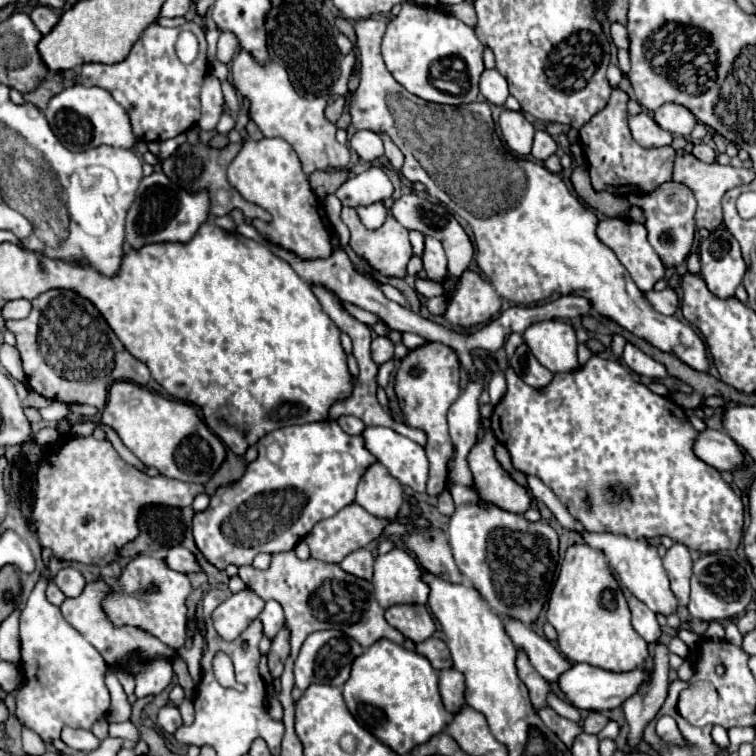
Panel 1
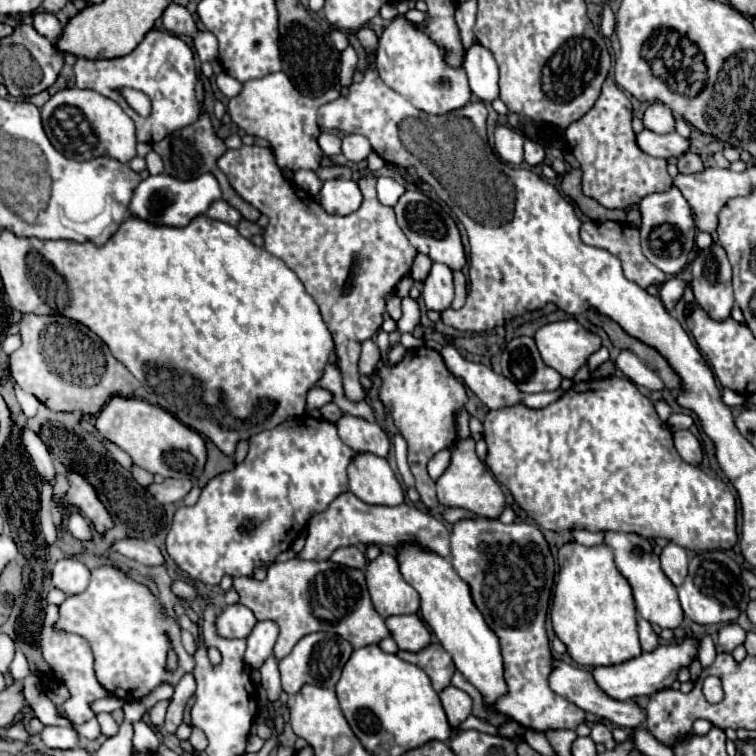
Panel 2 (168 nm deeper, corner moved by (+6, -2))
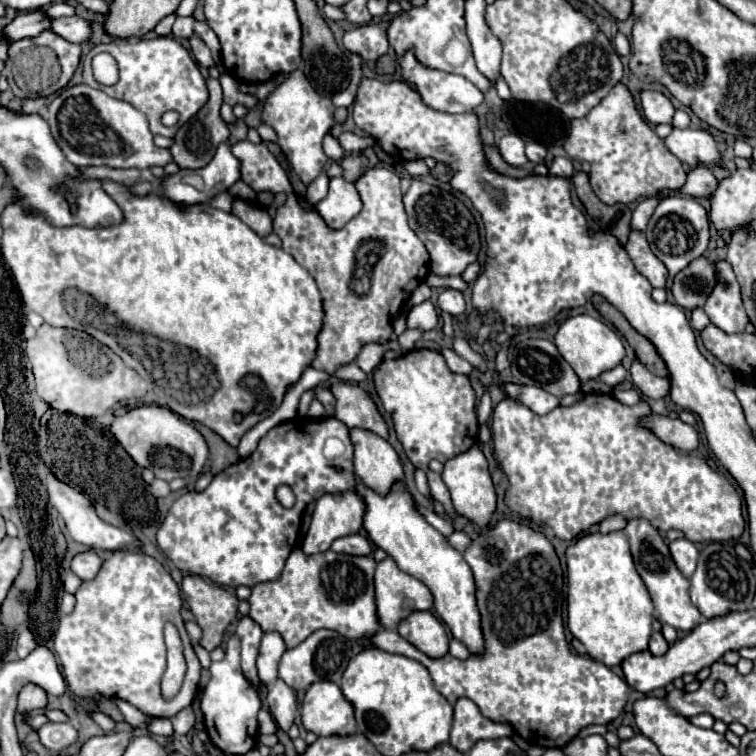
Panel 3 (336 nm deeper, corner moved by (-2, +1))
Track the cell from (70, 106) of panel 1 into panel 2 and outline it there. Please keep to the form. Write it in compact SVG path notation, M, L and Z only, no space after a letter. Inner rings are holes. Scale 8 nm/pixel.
M80 88L56 92L42 106L42 124L52 146L70 160L90 160L94 156L110 156L120 162L130 162L136 156L136 134L130 116L110 98Z

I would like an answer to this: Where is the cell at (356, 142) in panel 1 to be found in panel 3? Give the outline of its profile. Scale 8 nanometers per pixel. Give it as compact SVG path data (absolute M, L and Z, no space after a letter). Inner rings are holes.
M340 133L338 141L346 153L360 153L364 147L372 147L372 137L358 137L356 133Z

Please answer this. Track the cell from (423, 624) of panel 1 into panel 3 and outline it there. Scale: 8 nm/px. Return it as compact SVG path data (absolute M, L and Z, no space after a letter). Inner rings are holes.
M430 611L412 613L408 619L400 623L398 633L432 659L440 659L448 653L448 643L450 643L448 633L444 625ZM444 633L446 633L446 639L444 639Z

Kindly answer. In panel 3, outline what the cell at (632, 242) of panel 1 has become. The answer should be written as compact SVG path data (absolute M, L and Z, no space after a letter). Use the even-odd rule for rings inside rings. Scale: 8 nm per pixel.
M638 231L630 233L628 243L626 243L626 253L634 261L634 267L638 269L638 273L642 273L650 281L652 287L664 287L666 285L668 269L648 247L644 233L638 233Z

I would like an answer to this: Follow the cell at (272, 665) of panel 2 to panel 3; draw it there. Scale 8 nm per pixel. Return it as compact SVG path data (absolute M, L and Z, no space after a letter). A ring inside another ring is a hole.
M278 679L276 683L268 687L266 699L268 699L268 707L278 729L288 733L296 717L296 693L282 679Z

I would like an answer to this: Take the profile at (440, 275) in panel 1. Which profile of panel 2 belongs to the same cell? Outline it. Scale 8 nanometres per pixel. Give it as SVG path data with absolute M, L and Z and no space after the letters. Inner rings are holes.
M432 262L430 274L424 280L422 290L426 308L430 310L446 310L454 298L454 286L452 286L452 270L440 262Z

